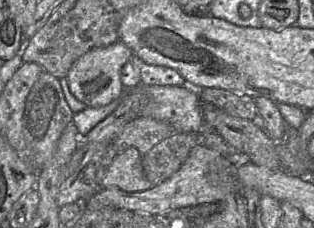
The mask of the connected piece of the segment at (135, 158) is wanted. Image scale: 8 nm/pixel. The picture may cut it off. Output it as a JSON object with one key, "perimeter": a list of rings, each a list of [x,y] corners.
{"perimeter":[[[130,147],[116,154],[100,183],[100,188],[108,187],[117,187],[125,192],[140,192],[152,187],[143,171],[142,155],[136,148]]]}

